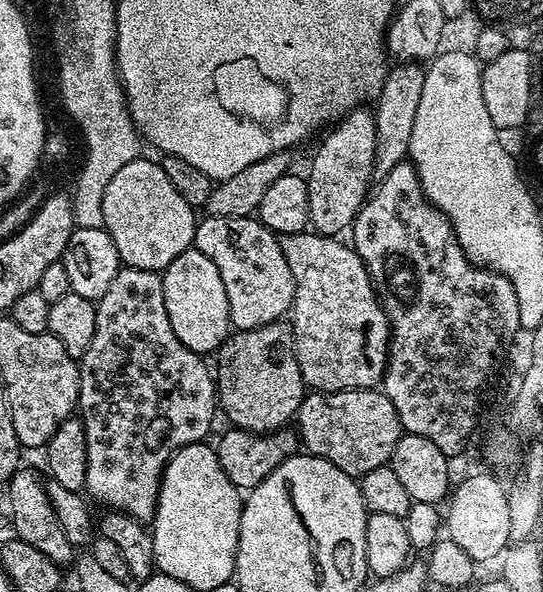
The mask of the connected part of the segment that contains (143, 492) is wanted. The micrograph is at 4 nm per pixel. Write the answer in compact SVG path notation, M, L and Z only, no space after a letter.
M122 267L111 279L111 287L103 296L95 302L97 314L95 315L95 335L91 335L91 347L79 358L81 378L79 379L79 395L77 396L76 412L83 423L83 431L87 439L87 479L85 485L91 485L91 491L99 498L105 497L113 503L127 507L131 511L131 517L142 523L152 522L153 516L157 513L157 500L161 490L161 477L165 474L165 468L169 460L183 447L195 445L206 440L209 428L213 425L213 412L217 413L218 392L215 384L214 374L205 366L206 358L202 354L191 351L179 343L175 331L171 331L171 319L167 319L167 307L163 303L163 283L161 273L151 269L130 269Z

